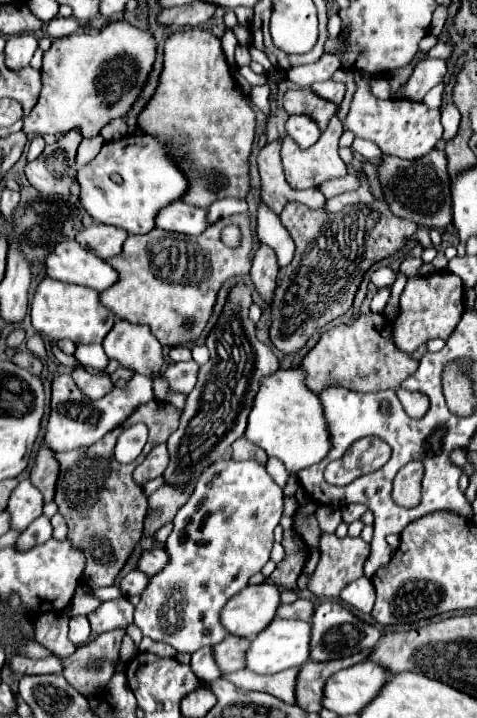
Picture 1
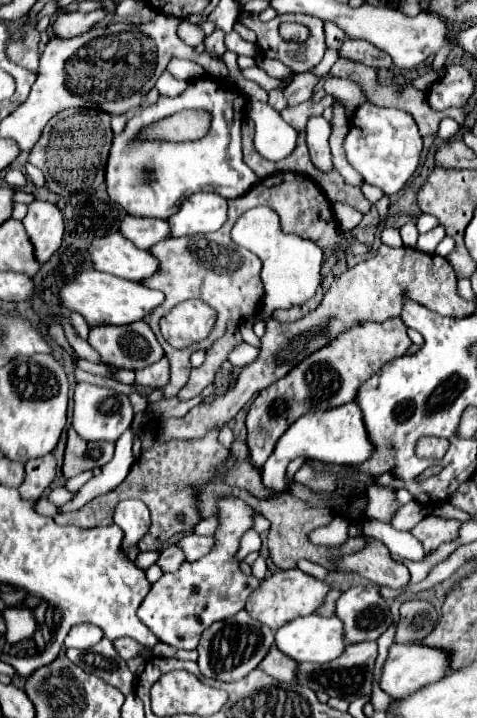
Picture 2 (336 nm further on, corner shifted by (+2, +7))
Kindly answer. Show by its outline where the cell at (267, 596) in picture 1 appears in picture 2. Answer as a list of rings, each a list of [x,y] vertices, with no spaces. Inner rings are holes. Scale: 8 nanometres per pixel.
[[[301,569],[277,571],[271,577],[267,577],[257,591],[253,591],[249,595],[247,605],[245,605],[245,611],[253,619],[257,619],[263,625],[267,625],[269,629],[277,631],[289,619],[295,619],[295,617],[303,617],[303,615],[313,613],[319,607],[319,603],[323,601],[323,597],[327,595],[327,591],[329,591],[329,585],[325,581],[319,581],[319,579],[311,577],[311,575],[305,575]]]

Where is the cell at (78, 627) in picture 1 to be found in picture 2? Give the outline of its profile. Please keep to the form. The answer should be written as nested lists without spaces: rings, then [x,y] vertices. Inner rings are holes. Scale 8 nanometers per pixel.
[[[79,623],[79,625],[71,627],[71,631],[67,633],[65,647],[87,649],[87,647],[93,647],[101,637],[103,637],[103,631],[99,627],[87,625],[87,623]]]

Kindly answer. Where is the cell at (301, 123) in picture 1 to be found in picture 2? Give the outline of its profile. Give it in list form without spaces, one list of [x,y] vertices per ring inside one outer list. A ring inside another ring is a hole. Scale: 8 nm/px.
[[[311,117],[307,123],[307,147],[311,153],[313,165],[329,173],[333,169],[331,163],[331,151],[329,151],[329,135],[331,135],[331,125],[323,117]]]

